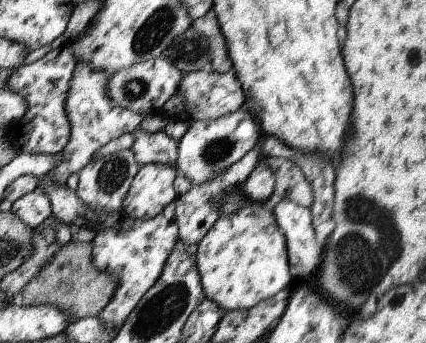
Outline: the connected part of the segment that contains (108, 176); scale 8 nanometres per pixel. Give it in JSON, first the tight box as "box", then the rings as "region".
{"box":[76,149,141,212],"region":[[[131,149],[115,151],[114,153],[103,155],[91,161],[78,174],[79,183],[76,189],[77,196],[92,209],[107,209],[115,212],[121,211],[123,199],[130,189],[134,176],[139,172],[141,165],[136,161],[135,153]]]}

